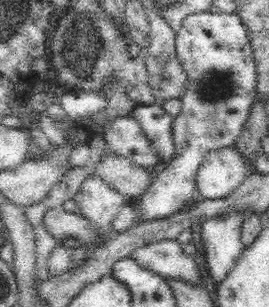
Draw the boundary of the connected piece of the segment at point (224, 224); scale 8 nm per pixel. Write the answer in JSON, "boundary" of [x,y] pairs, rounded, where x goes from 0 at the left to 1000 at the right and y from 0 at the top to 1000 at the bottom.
{"boundary":[[[929,694],[788,710],[743,739],[740,834],[758,847],[773,912],[825,922],[900,827],[900,717]]]}

